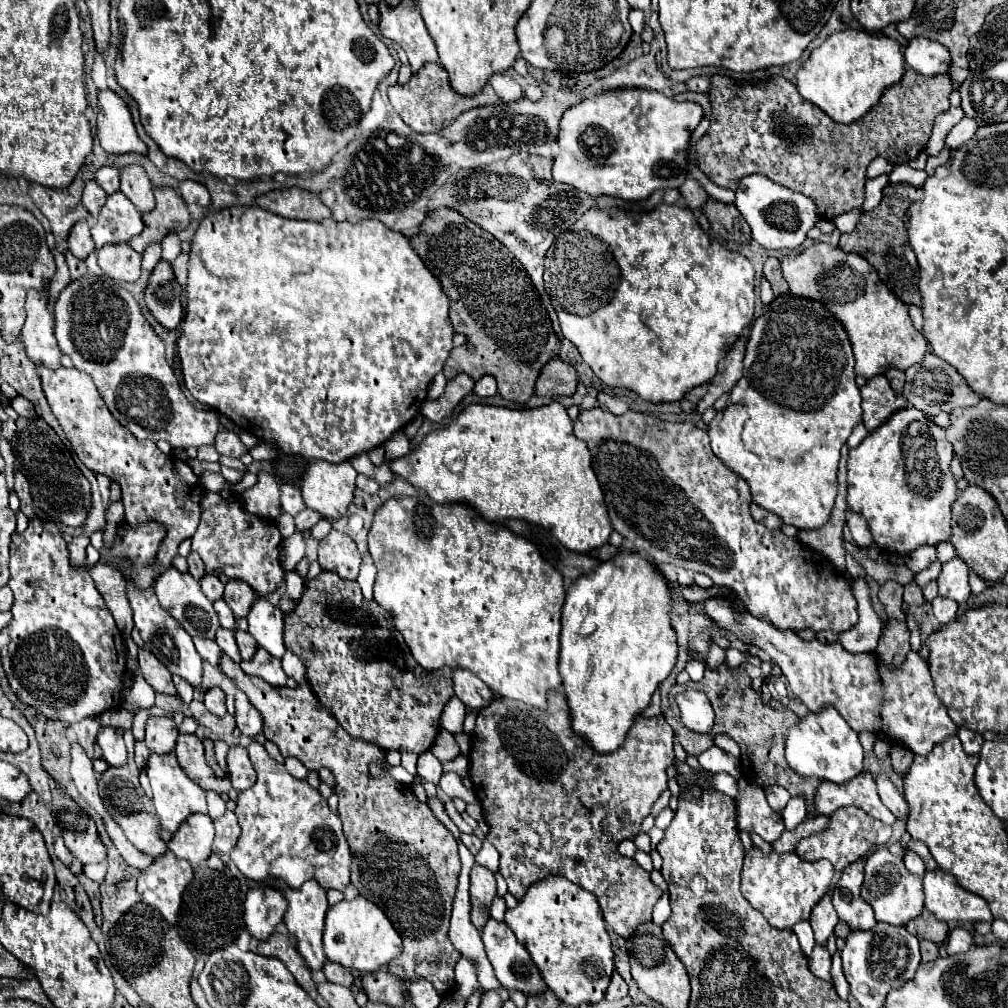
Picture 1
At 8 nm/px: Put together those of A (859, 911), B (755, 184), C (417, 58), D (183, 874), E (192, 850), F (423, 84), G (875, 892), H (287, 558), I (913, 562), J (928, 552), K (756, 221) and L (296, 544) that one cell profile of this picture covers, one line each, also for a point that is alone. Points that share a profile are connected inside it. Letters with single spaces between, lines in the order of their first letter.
A
B K
C
D
E
F
G
H L
I J

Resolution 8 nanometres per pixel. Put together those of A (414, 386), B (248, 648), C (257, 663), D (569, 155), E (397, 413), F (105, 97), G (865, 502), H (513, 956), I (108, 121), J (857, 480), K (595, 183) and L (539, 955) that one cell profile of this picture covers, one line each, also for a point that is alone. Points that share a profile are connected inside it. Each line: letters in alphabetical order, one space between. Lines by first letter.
A E
B
C
D K
F I
G J
H
L

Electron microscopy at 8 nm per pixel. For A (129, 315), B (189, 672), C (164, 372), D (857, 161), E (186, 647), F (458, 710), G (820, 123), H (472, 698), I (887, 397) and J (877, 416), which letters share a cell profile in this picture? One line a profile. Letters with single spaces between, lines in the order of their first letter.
A C
B E
D G
F
H
I J

